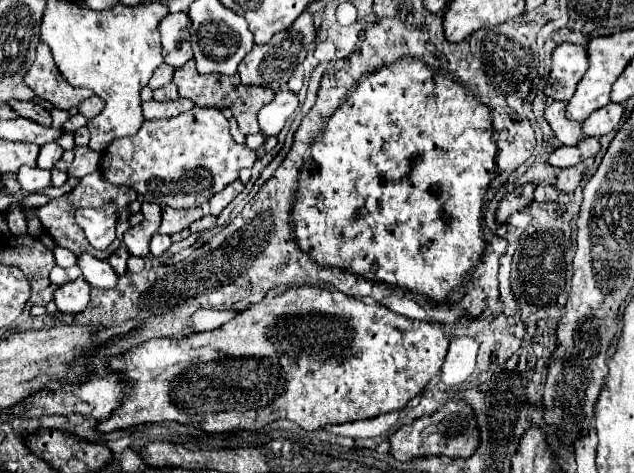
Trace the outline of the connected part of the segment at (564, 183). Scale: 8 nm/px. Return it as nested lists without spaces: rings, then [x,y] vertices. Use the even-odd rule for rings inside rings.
[[[578,163],[578,165],[572,165],[572,167],[560,169],[560,173],[556,177],[556,187],[560,191],[572,193],[578,187],[578,183],[582,181],[584,173],[586,173],[586,163]]]

